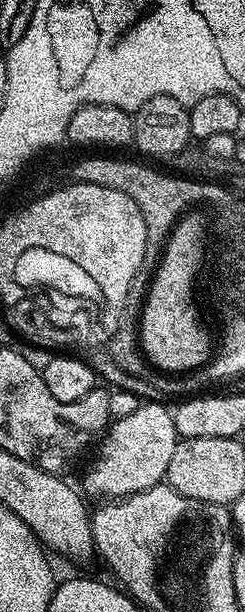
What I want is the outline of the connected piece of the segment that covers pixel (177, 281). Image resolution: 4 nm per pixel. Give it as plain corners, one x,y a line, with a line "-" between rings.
187,212
178,219
163,244
161,253
165,255
165,263
157,271
160,277
155,280
151,300
143,300
143,305
147,307
145,326
137,326
139,349
150,367
170,375
198,371
209,362
213,354
213,346
197,326
195,308
187,300
189,290
192,290
190,282
193,280
194,270
197,270
198,258
201,258
202,227
206,223
203,214
193,213

